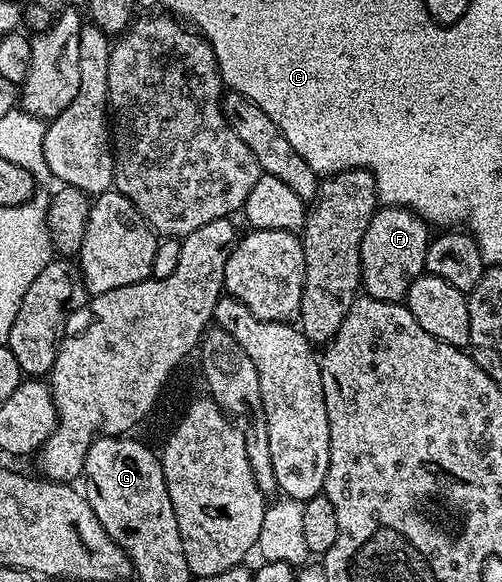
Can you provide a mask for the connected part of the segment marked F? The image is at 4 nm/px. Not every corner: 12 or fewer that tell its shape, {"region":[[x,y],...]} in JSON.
{"region":[[379,206],[360,245],[361,290],[405,300],[432,231]]}

